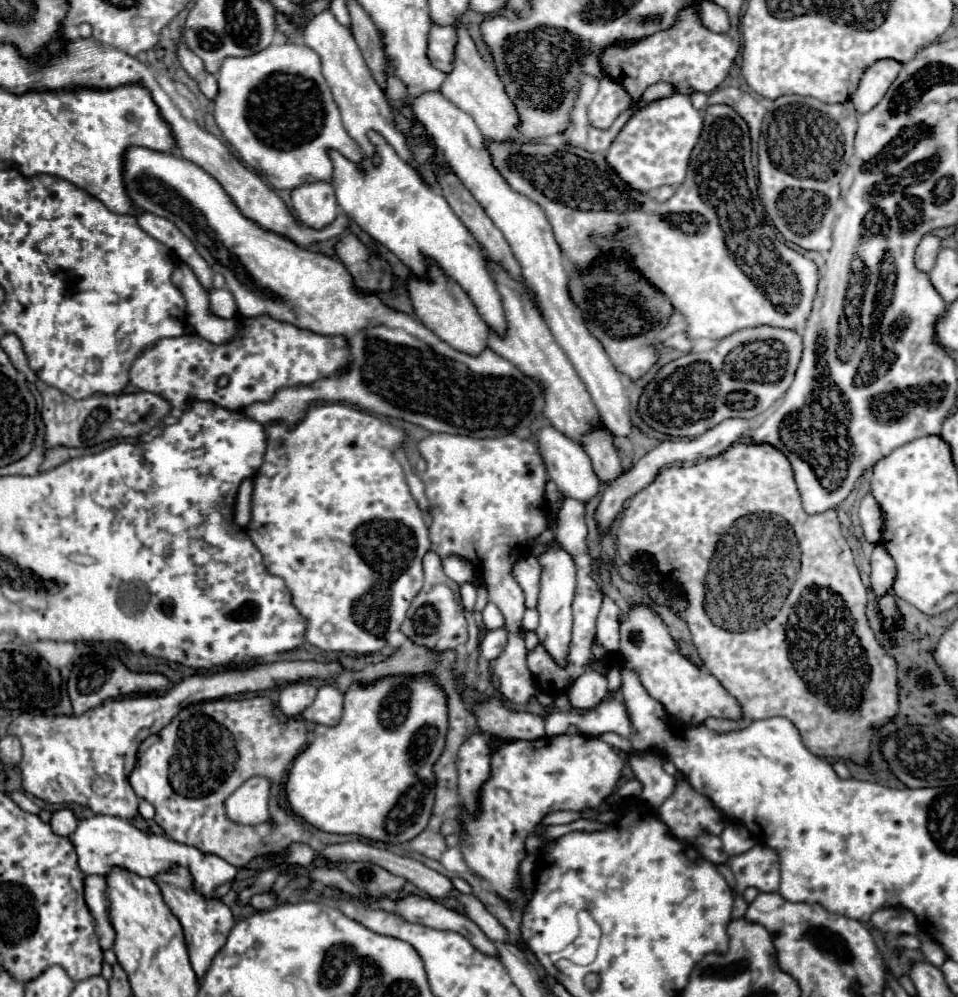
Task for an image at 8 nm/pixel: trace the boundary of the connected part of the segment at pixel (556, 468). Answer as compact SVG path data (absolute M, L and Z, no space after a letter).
M545 426L545 428L541 428L537 432L537 446L539 446L539 452L543 456L547 474L551 474L549 478L557 484L561 496L587 502L587 500L591 500L599 492L599 478L593 472L593 466L589 462L589 456L585 454L585 450L583 450L581 444L577 444L569 436L561 434L557 428Z

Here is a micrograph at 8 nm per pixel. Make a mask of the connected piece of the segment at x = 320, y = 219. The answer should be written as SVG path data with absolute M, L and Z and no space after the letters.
M307 182L291 192L293 212L299 222L311 228L325 228L337 218L337 200L331 182Z

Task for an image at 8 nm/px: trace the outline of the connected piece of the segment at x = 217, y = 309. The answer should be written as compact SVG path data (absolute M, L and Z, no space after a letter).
M225 288L211 290L211 294L209 294L209 308L211 308L211 314L215 314L219 318L233 318L235 316L233 294L229 290L225 290Z

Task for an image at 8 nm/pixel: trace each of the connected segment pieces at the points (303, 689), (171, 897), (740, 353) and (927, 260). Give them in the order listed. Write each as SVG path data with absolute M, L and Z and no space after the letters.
M293 682L281 690L279 710L287 718L301 716L303 710L313 704L315 694L317 694L317 688L313 688L309 682Z
M173 866L173 870L165 870L165 874L157 874L157 878L153 878L153 880L161 888L165 904L171 908L171 912L179 918L179 922L183 926L191 966L193 966L195 974L201 978L207 972L207 968L211 966L211 960L217 954L217 950L225 944L229 930L235 926L233 914L231 914L229 906L225 906L223 902L199 894L193 888L193 878L189 878L189 870L181 870L181 866Z
M771 326L739 330L713 350L685 354L661 366L639 398L639 416L649 428L675 438L697 438L725 418L759 416L789 390L801 352L803 340L793 330Z
M927 234L917 250L915 250L915 266L921 270L921 272L931 272L933 264L935 264L935 258L939 254L939 246L941 246L941 240L933 234Z

